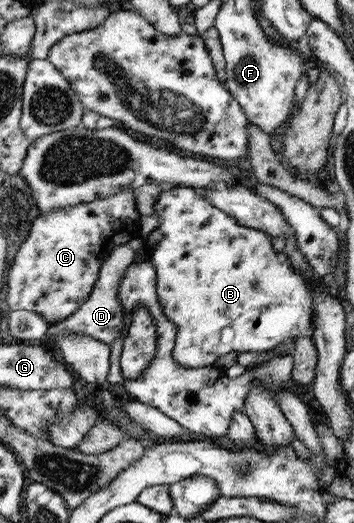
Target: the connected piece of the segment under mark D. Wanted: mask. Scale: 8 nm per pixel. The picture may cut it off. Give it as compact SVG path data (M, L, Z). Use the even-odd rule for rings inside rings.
M135 237L131 241L121 245L119 248L113 249L105 260L104 267L101 268L99 280L96 281L96 287L93 289L88 300L73 313L72 316L66 318L57 324L51 324L47 337L53 341L57 341L58 337L65 331L85 334L86 336L97 338L106 344L113 343L116 339L122 337L124 328L124 309L118 298L118 291L121 280L125 274L125 270L133 263L136 251L144 247L146 237Z

